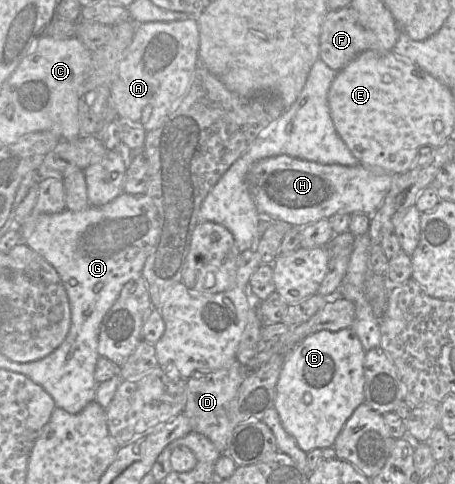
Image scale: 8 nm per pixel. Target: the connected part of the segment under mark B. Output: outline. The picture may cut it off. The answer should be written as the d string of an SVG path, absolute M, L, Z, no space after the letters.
M351 328L336 332L328 330L315 332L304 338L287 353L276 385L274 408L279 414L285 431L306 453L315 448L332 447L346 421L365 401L363 369L365 353L360 339Z

